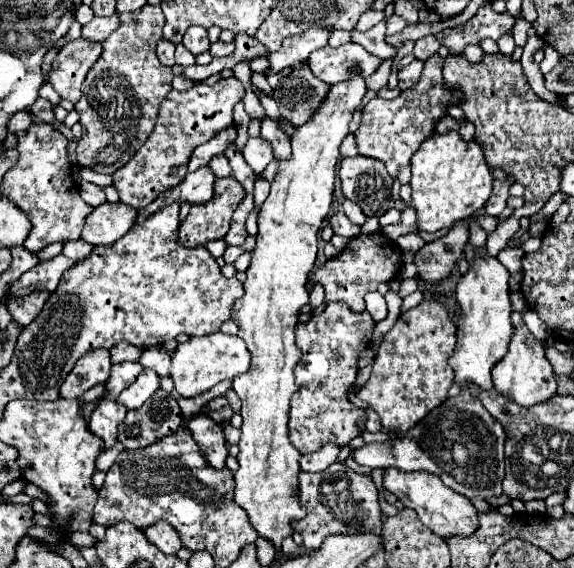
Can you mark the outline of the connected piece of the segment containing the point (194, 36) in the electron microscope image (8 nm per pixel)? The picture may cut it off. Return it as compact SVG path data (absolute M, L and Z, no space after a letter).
M189 27L183 35L181 41L193 55L199 55L209 49L209 39L207 39L207 29L205 27Z

